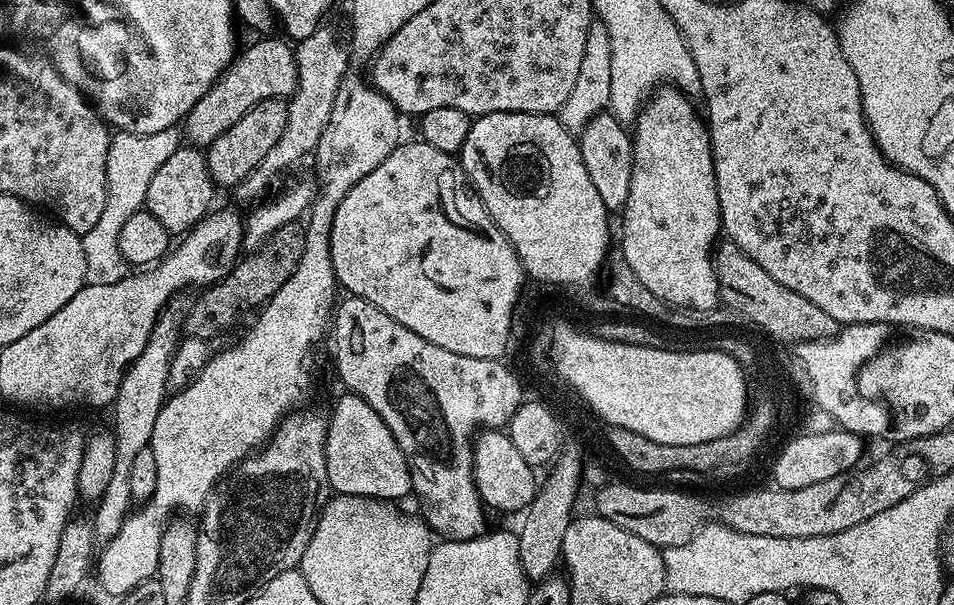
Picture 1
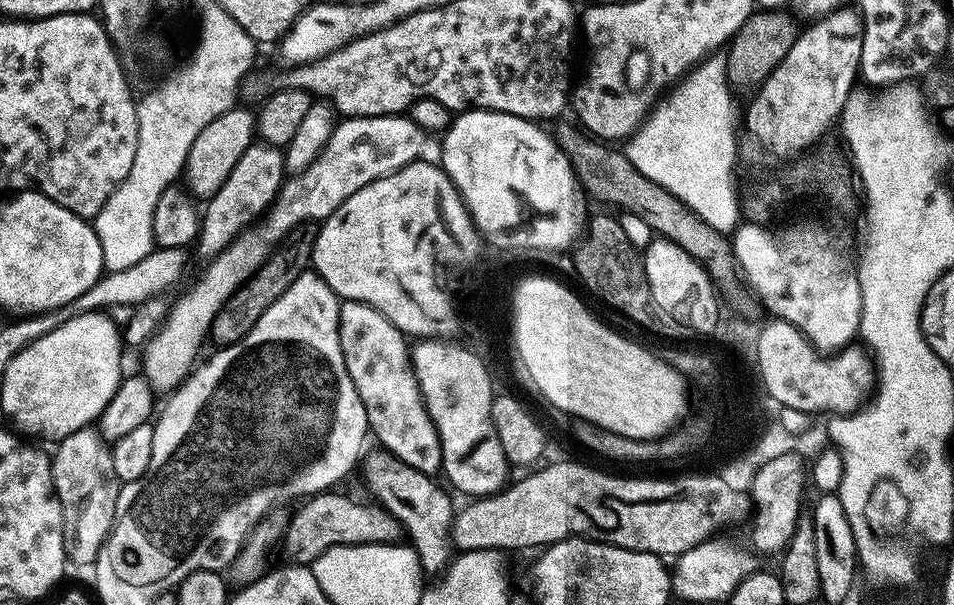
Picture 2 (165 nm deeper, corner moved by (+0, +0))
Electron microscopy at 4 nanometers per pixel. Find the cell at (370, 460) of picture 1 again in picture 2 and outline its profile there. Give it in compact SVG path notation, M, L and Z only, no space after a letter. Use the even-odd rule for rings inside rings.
M383 450L369 451L363 457L364 484L375 503L381 505L404 528L411 547L416 549L420 559L419 567L428 572L443 573L450 563L450 529L454 507L452 500L439 488L433 477L414 470L414 466L406 466L394 454Z

